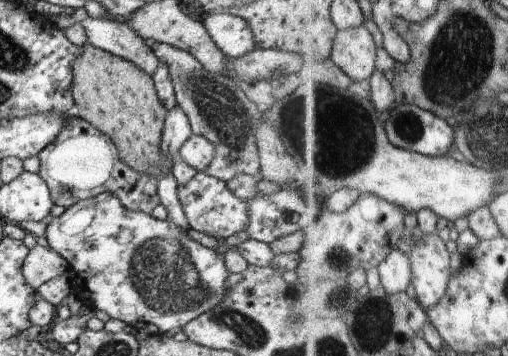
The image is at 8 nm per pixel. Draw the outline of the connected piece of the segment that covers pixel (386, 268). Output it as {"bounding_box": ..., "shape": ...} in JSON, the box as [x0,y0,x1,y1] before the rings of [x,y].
{"bounding_box":[378,250,413,294],"shape":[[[394,250],[378,268],[383,288],[391,294],[401,294],[413,284],[412,258],[402,250]]]}

